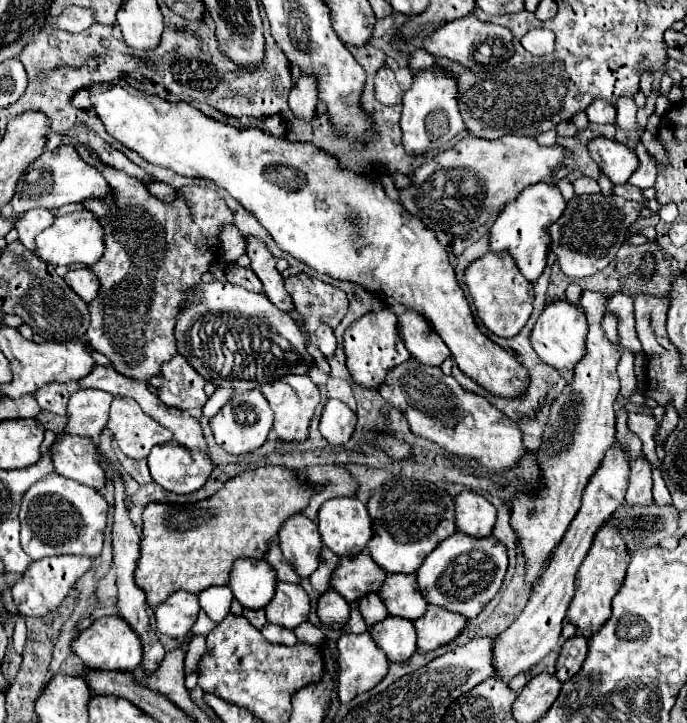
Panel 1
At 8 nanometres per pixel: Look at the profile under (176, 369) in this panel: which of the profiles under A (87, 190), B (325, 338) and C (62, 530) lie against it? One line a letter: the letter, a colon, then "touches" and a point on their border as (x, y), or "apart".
A: apart
B: apart
C: apart

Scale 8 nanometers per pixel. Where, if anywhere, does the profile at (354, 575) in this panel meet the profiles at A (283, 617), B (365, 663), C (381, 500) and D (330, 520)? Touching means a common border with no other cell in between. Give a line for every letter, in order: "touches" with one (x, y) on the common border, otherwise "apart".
A: apart
B: apart
C: touches (375, 562)
D: touches (352, 554)

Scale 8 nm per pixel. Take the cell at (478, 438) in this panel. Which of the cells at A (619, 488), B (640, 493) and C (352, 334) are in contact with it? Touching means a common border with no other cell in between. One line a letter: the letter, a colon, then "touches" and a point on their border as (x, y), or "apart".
A: apart
B: apart
C: touches (392, 368)

